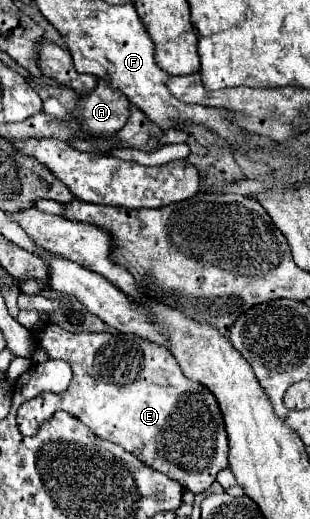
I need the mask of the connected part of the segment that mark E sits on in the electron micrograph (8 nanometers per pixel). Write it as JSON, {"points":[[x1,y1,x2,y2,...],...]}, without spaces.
{"points":[[49,323,43,333,37,333,35,343,47,351,49,359,67,361,73,369,73,381,63,395,43,393,19,407,17,423,23,435,35,435,41,423,49,421,53,413,67,411,83,421,97,437,119,443,145,465,165,473,171,479,177,479,195,495,205,493,213,485,217,473,229,465,229,443,217,399,201,383,189,381,181,373,175,357,165,347,127,333,71,333,55,323]]}

